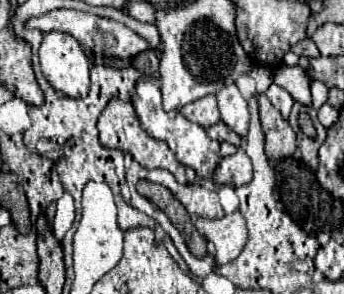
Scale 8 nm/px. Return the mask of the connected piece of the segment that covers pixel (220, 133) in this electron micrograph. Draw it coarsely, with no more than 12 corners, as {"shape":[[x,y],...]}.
{"shape":[[216,123],[208,131],[210,139],[240,145],[236,133],[226,123]]}

